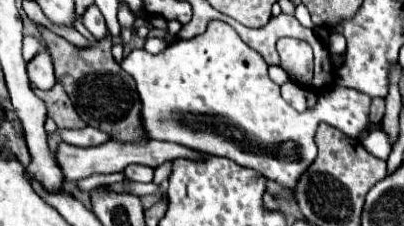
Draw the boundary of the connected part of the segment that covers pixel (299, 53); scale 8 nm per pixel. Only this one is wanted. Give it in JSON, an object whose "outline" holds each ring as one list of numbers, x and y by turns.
{"outline":[[280,38,278,54,280,54,280,66,286,70,288,80,298,84,304,90,306,98,308,98,308,92,318,98,312,86,312,68,314,68,312,48,306,42,296,38]]}

